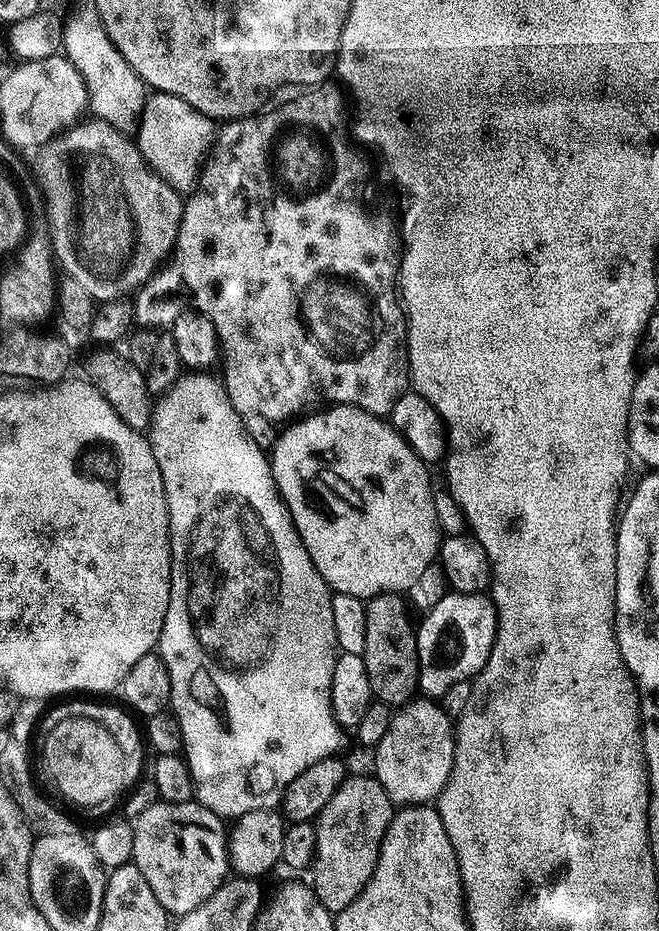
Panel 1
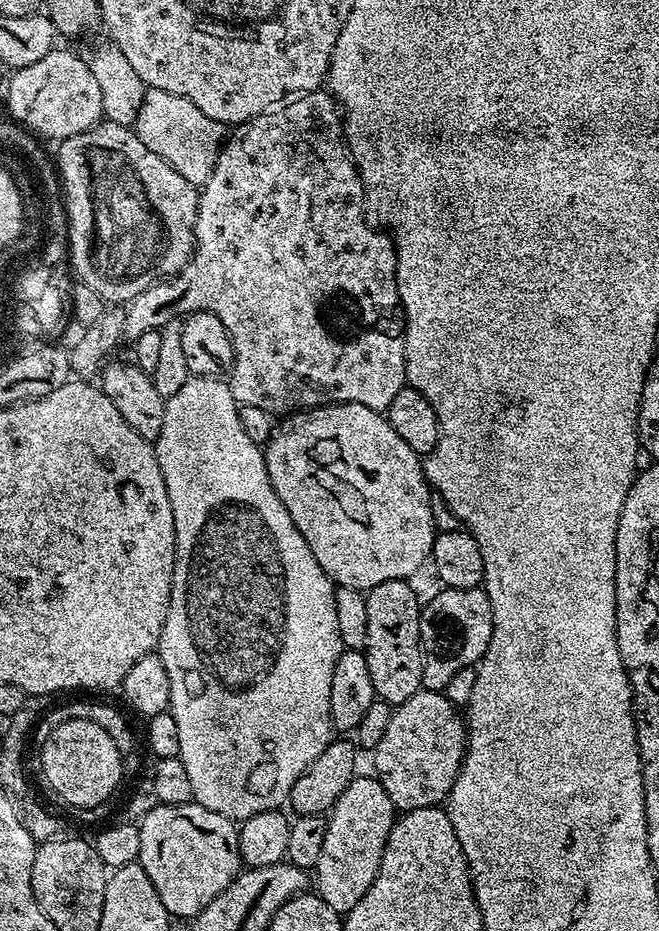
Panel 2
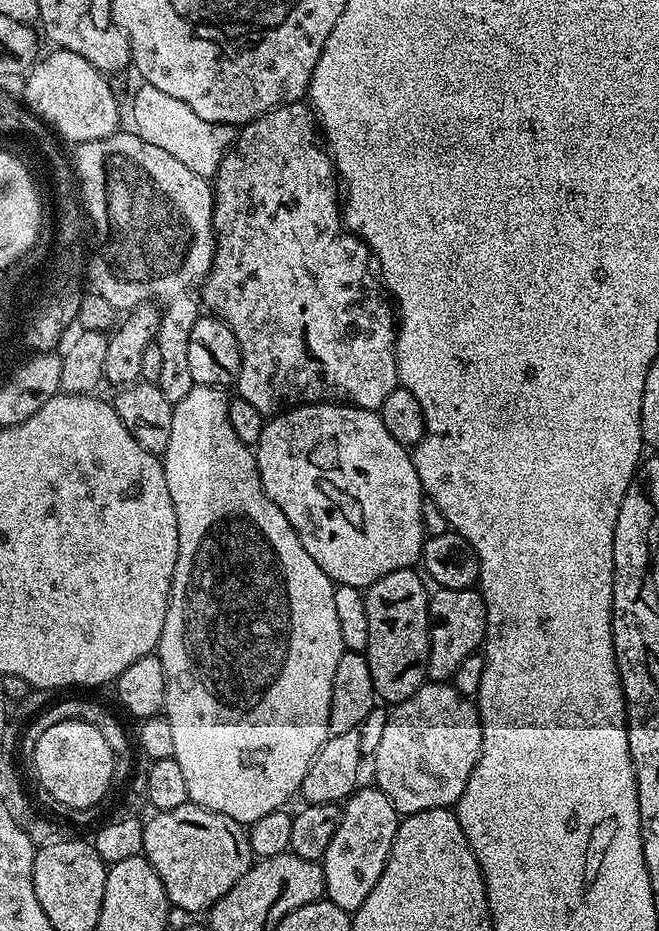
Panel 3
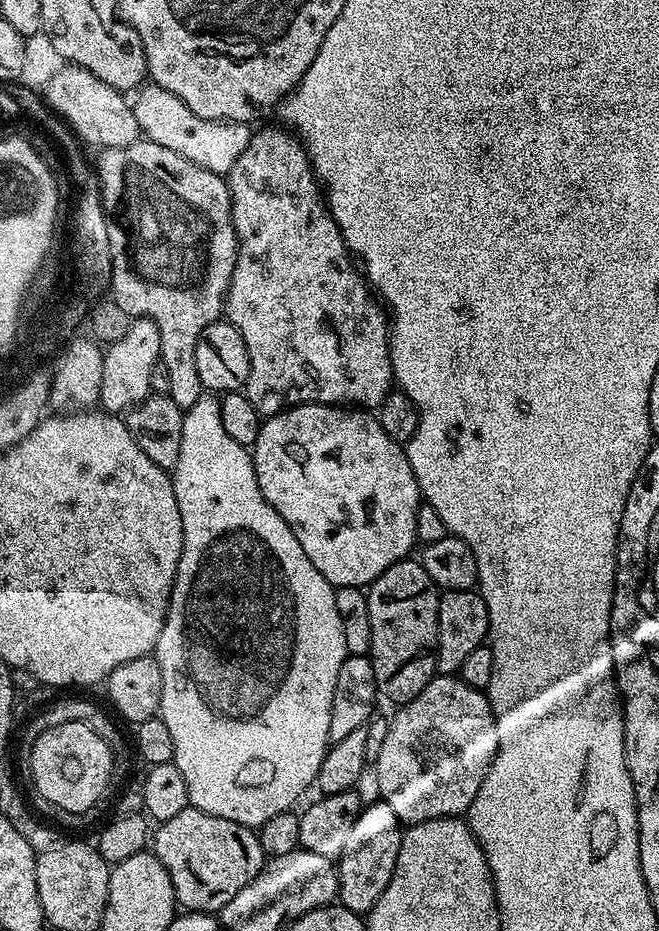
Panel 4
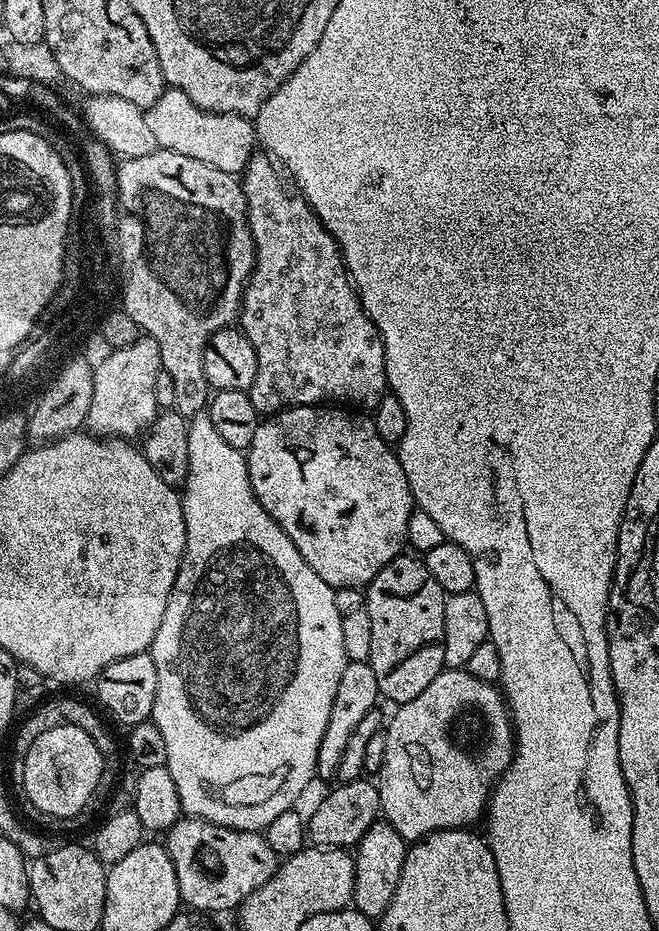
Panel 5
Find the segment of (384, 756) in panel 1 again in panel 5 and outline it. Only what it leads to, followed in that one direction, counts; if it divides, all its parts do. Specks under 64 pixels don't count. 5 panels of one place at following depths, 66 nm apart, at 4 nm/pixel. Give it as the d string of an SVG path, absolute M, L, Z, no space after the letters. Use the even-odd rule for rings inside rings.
M445 670L436 675L434 682L430 682L430 686L426 686L426 690L422 690L422 694L418 694L418 698L410 698L410 702L399 705L395 711L396 713L393 714L392 721L390 721L389 724L387 721L386 724L385 760L382 762L378 773L380 811L383 819L390 826L394 826L394 830L398 830L398 834L406 842L423 840L424 837L438 830L468 828L472 826L472 823L474 823L479 816L481 819L481 817L485 815L488 806L488 797L492 795L492 790L495 788L497 780L499 780L505 770L512 765L512 757L514 755L514 729L512 726L512 717L508 711L503 691L501 691L496 684L487 684L478 678L474 678L474 674L470 674L466 670Z

